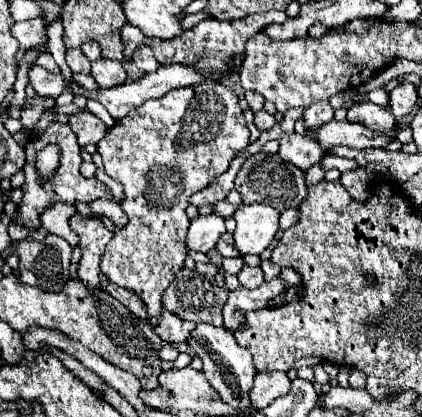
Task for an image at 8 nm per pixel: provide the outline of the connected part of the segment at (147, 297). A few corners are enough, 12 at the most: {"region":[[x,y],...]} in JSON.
{"region":[[205,81],[131,109],[97,143],[129,223],[101,271],[159,325],[189,197],[249,145]]}

